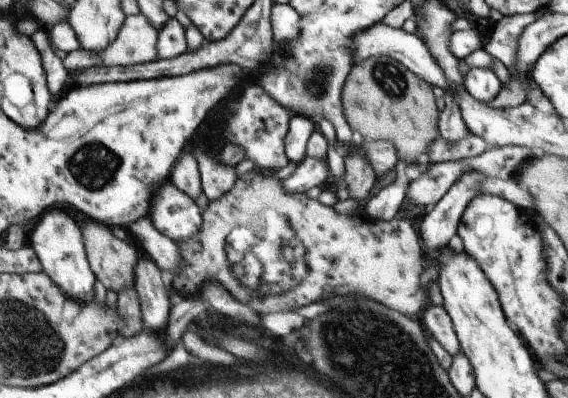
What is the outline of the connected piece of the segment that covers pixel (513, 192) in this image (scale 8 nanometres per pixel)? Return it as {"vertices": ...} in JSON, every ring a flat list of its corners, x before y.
{"vertices":[[486,176,484,183,480,183,480,194,504,197,506,201,513,202,515,206,523,210,534,211,534,205,536,205,532,201,532,197,528,195,528,191,524,187,520,187,512,178,501,180]]}

